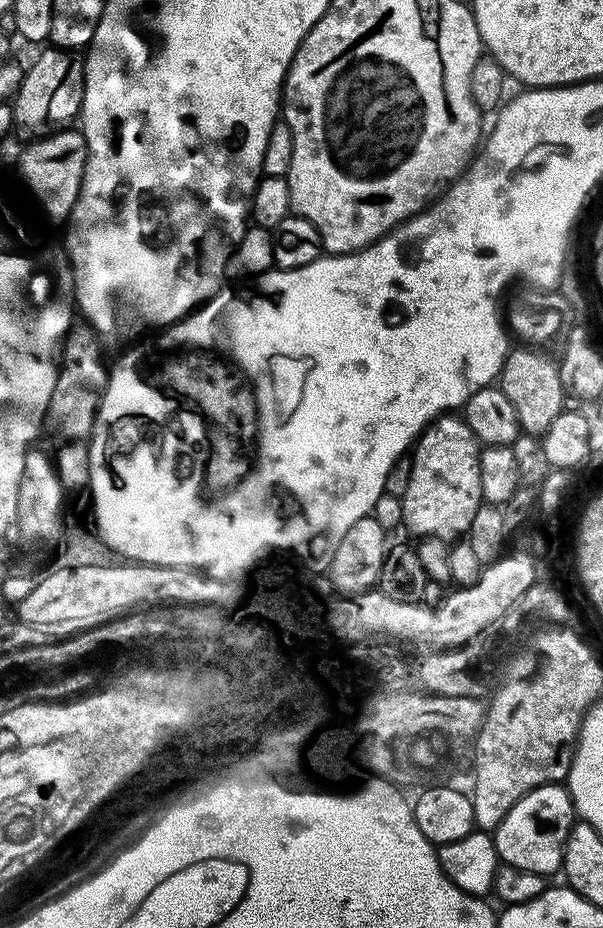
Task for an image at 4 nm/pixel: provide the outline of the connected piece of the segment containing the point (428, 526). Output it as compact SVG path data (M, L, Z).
M444 414L420 433L412 457L410 486L402 497L403 527L416 536L437 536L452 540L463 532L471 533L476 516L485 503L480 473L481 445L470 426L456 414Z

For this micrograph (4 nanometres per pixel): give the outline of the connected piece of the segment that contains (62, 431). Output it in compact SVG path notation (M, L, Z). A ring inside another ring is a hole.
M86 322L73 323L62 341L54 394L50 394L46 420L49 425L52 423L58 435L64 436L65 441L87 441L96 427L96 411L100 405L100 396L104 393L104 385L108 382L106 364L104 368L100 361L100 344L101 337Z

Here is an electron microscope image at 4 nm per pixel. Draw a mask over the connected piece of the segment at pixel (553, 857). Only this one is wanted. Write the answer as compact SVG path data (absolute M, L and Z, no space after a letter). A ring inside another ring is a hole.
M563 783L543 784L530 790L502 818L496 827L494 839L496 853L501 861L523 872L536 872L548 878L551 872L559 873L564 862L564 844L574 823L572 795Z

